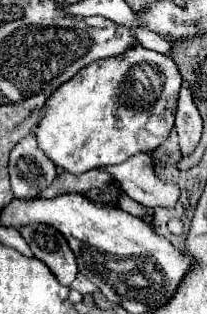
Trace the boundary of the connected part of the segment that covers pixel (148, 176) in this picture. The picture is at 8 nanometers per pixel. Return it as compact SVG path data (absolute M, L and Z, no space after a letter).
M133 156L133 160L125 160L119 166L103 166L101 170L111 174L117 186L133 200L149 208L173 208L177 204L177 186L159 180L143 162L145 156Z

